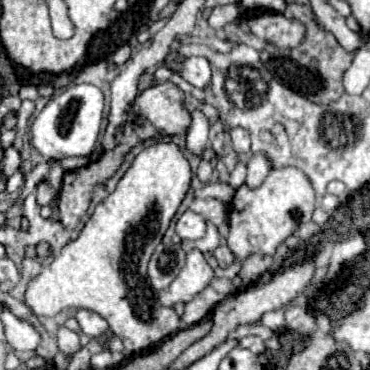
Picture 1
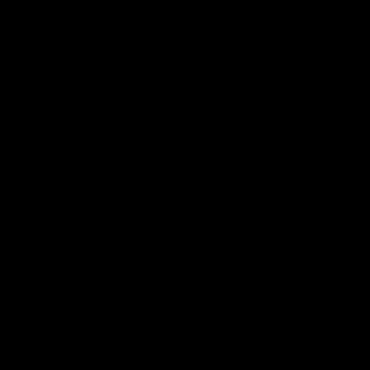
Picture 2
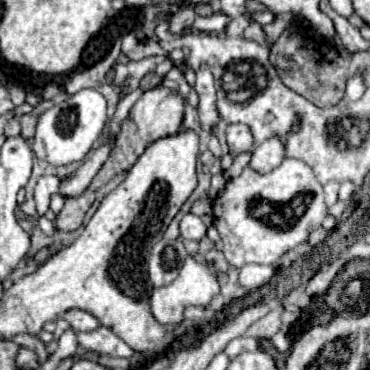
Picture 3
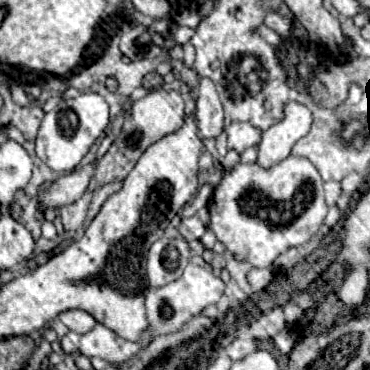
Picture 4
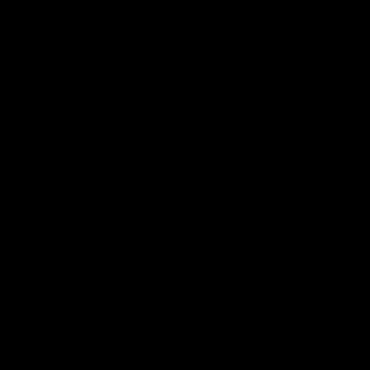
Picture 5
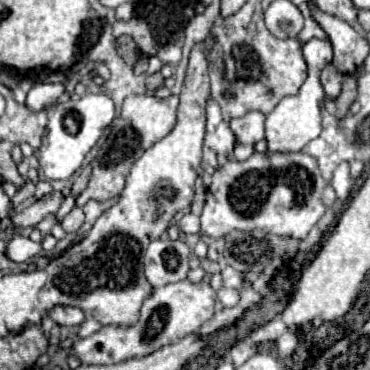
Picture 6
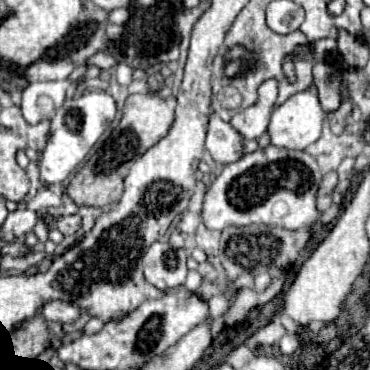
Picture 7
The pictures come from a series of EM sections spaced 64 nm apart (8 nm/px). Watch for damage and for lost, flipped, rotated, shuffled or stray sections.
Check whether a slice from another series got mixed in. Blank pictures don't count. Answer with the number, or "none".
none

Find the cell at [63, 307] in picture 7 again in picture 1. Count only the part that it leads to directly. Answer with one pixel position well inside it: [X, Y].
[94, 325]

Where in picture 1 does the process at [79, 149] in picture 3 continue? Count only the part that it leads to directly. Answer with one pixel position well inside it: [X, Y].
[69, 127]

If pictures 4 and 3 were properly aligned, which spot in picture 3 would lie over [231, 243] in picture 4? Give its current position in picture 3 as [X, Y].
[231, 243]

